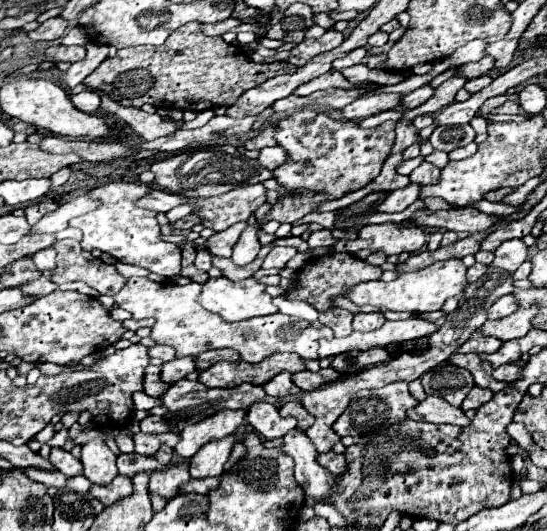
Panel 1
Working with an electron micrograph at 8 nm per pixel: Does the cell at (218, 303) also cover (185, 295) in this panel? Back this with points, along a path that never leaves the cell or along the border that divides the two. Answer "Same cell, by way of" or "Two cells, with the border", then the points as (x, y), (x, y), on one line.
Two cells, with the border (203, 285), (197, 301), (206, 310), (220, 315), (226, 322), (239, 322), (248, 318), (267, 316), (275, 314), (277, 311)

